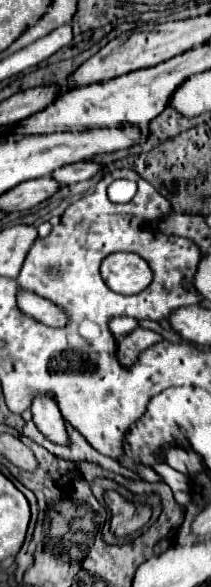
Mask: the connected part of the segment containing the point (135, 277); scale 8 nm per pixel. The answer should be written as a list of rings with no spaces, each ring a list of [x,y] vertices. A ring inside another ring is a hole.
[[[116,252],[106,256],[100,266],[102,280],[120,294],[138,294],[152,280],[150,266],[134,252]]]

